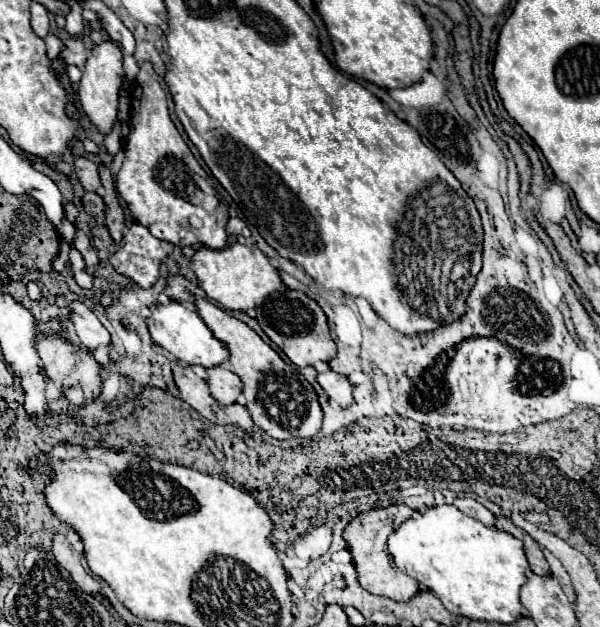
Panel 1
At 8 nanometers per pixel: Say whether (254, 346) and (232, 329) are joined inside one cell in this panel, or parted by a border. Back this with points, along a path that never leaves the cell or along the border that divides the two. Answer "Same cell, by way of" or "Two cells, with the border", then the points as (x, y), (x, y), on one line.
Same cell, by way of (242, 342)

